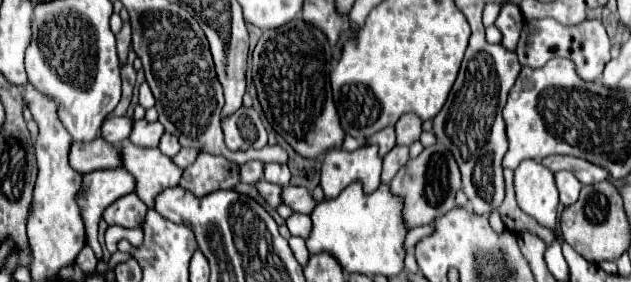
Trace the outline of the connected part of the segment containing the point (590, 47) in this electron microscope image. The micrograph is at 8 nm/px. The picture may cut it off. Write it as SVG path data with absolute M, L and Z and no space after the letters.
M543 18L543 20L525 22L515 52L519 56L521 66L531 66L531 68L543 68L547 64L547 60L551 60L555 56L571 58L577 66L577 74L583 80L591 82L603 74L605 64L611 60L609 48L611 48L611 42L609 42L609 36L607 36L601 20L587 18L577 26L561 26L553 18Z

